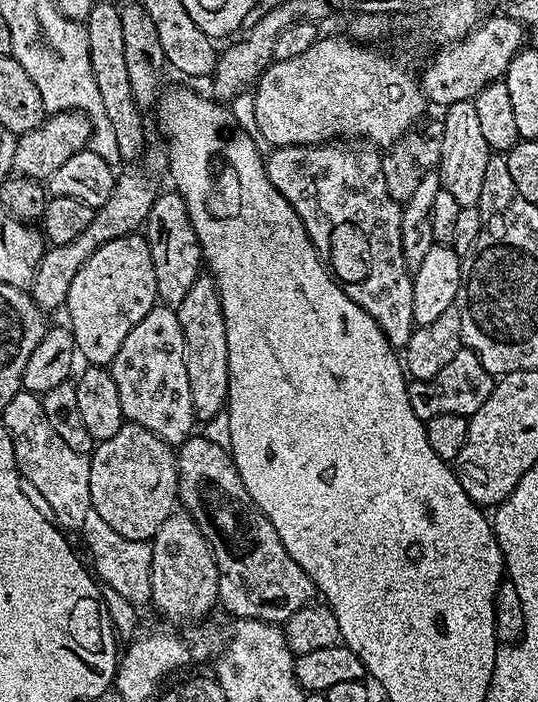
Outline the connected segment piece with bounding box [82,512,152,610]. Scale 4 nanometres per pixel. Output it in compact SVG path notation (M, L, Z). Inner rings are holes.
M96 512L86 514L82 535L84 544L92 555L91 567L99 583L104 588L122 594L122 598L126 598L126 602L133 604L137 610L143 609L143 604L147 605L151 601L151 543L147 540L122 538L122 534L118 534L118 530L114 530L114 526L108 525Z

